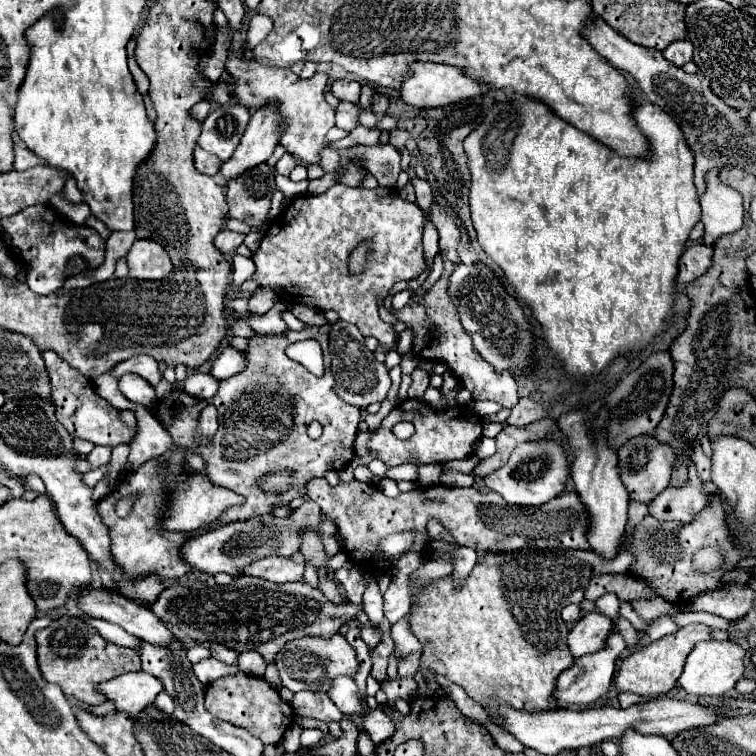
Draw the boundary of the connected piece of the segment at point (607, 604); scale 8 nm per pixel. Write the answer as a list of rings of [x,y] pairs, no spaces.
[[[604,594],[604,596],[600,596],[600,598],[596,600],[596,608],[598,608],[602,614],[610,616],[612,620],[616,620],[616,616],[618,616],[618,606],[620,606],[620,600],[618,600],[616,594]]]

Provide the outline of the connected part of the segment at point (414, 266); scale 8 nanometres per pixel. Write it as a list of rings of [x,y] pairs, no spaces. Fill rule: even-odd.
[[[336,184],[328,188],[324,194],[318,196],[296,196],[288,200],[286,208],[282,214],[270,222],[260,248],[254,252],[252,260],[256,264],[256,272],[252,274],[252,280],[258,282],[262,288],[274,290],[280,298],[284,296],[294,296],[298,304],[308,306],[308,308],[318,308],[318,310],[334,310],[340,320],[346,320],[354,326],[364,336],[374,336],[380,346],[388,350],[398,350],[398,332],[394,330],[394,324],[388,324],[380,318],[378,308],[380,300],[384,300],[390,292],[390,288],[396,282],[402,280],[416,280],[418,274],[424,272],[426,262],[424,262],[424,250],[422,250],[422,226],[424,226],[424,214],[416,204],[410,204],[402,200],[394,188],[350,188],[344,184]],[[362,242],[368,244],[368,254],[366,254],[366,268],[352,276],[348,270],[348,260],[350,254],[356,246]]]

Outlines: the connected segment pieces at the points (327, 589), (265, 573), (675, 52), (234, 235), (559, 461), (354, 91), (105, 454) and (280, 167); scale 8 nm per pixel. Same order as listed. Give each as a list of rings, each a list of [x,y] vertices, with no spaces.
[[[320,568],[320,570],[318,570],[318,590],[320,590],[332,604],[336,604],[336,606],[346,604],[348,600],[346,600],[346,596],[344,596],[344,588],[342,588],[342,584],[338,584],[338,582],[332,578],[330,572],[332,572],[332,570],[326,570],[326,568]]]
[[[268,556],[248,564],[240,576],[254,576],[282,584],[282,582],[300,582],[302,574],[304,574],[304,564],[296,564],[290,558]]]
[[[680,40],[680,42],[673,42],[662,52],[664,58],[668,62],[672,62],[674,66],[682,68],[686,62],[692,60],[692,44],[688,40]]]
[[[220,230],[214,244],[222,254],[232,254],[236,252],[236,248],[244,242],[244,234],[240,232],[232,232],[232,230]]]
[[[544,438],[538,442],[522,442],[518,448],[514,448],[510,460],[504,466],[484,476],[482,484],[488,490],[494,490],[500,496],[504,496],[508,504],[540,506],[560,496],[566,490],[568,480],[570,480],[570,458],[566,454],[566,448],[556,438]]]
[[[338,78],[338,80],[334,80],[330,92],[332,92],[338,100],[346,100],[346,102],[356,104],[356,102],[358,102],[358,96],[360,96],[360,88],[362,88],[362,84],[360,84],[358,80]]]
[[[94,446],[94,450],[86,456],[86,460],[90,462],[90,468],[98,468],[98,466],[108,464],[110,452],[112,452],[112,450],[106,448],[106,446]]]
[[[286,152],[286,154],[276,162],[276,170],[278,170],[280,174],[288,176],[288,174],[290,174],[290,170],[294,170],[298,164],[300,164],[300,160],[298,160],[296,156],[292,156],[292,154],[288,154],[288,152]]]

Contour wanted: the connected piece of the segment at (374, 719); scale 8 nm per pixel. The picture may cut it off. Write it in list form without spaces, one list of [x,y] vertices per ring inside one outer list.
[[[380,708],[370,710],[364,716],[362,724],[368,730],[368,734],[370,734],[370,738],[372,738],[374,744],[380,744],[382,740],[386,740],[386,738],[390,738],[394,734],[394,722],[392,722],[392,718],[386,712],[382,712]]]

